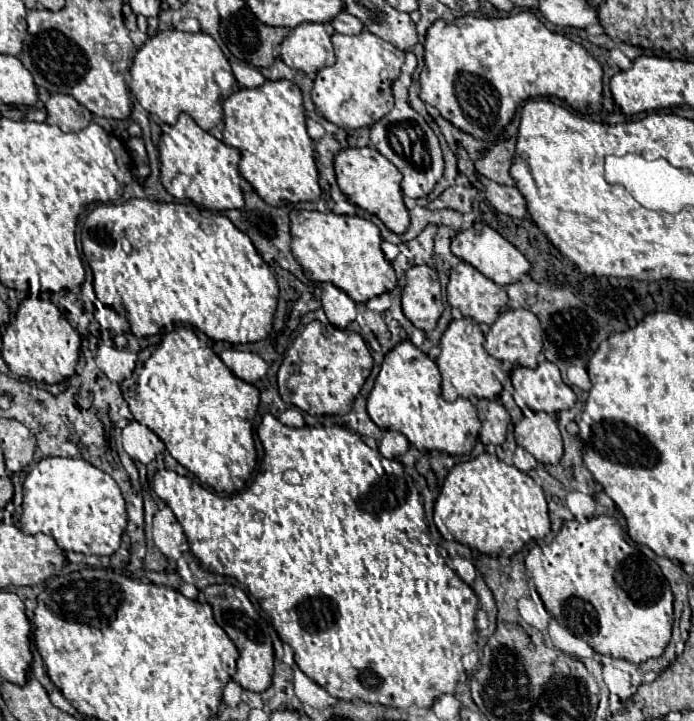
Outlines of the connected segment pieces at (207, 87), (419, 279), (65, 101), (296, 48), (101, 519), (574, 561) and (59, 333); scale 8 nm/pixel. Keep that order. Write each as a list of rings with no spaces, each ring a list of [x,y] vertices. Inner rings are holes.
[[[163,30],[147,38],[135,54],[129,90],[151,116],[165,124],[175,124],[177,116],[187,112],[203,130],[211,130],[223,120],[221,102],[227,96],[215,82],[219,68],[231,72],[223,50],[209,34]]]
[[[413,266],[407,270],[407,284],[403,288],[403,314],[421,330],[433,330],[437,326],[437,320],[443,312],[443,302],[441,302],[441,284],[437,278],[437,272],[429,266]]]
[[[53,94],[45,102],[47,124],[59,126],[63,132],[79,132],[91,122],[91,112],[69,94]]]
[[[305,22],[289,32],[279,46],[281,60],[305,74],[315,74],[335,62],[331,38],[323,24]]]
[[[43,458],[27,474],[23,482],[21,530],[25,534],[49,534],[65,552],[83,552],[85,546],[91,554],[113,554],[127,526],[125,500],[117,482],[85,462],[83,458]]]
[[[595,516],[585,524],[577,520],[563,522],[559,534],[547,546],[533,546],[525,556],[527,576],[531,576],[547,612],[569,632],[583,638],[595,652],[625,658],[641,664],[663,654],[671,640],[673,626],[673,594],[661,568],[629,546],[623,538],[621,524],[611,516]]]
[[[29,296],[19,304],[15,322],[11,322],[3,334],[1,354],[15,376],[25,376],[29,380],[57,384],[75,374],[79,348],[81,348],[81,336],[61,316],[57,306],[49,300]]]

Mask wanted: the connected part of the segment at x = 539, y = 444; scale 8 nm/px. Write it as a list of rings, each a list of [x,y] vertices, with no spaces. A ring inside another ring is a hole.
[[[519,400],[523,418],[515,424],[515,442],[543,464],[557,464],[563,456],[563,440],[557,422],[547,412],[529,410]]]

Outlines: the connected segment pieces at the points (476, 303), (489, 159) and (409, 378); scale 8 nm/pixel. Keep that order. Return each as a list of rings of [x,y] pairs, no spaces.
[[[459,262],[447,284],[447,302],[461,310],[463,316],[471,316],[479,324],[493,324],[501,310],[507,306],[507,292],[467,262]]]
[[[515,138],[501,140],[493,144],[491,148],[487,148],[483,158],[475,160],[475,170],[487,176],[489,180],[495,180],[505,186],[515,186],[513,178],[509,176],[513,154],[515,154]]]
[[[403,340],[385,354],[375,386],[367,398],[367,412],[379,428],[405,434],[417,450],[445,450],[453,456],[469,454],[481,428],[477,410],[467,398],[457,398],[455,402],[443,400],[439,380],[437,364],[413,342]]]

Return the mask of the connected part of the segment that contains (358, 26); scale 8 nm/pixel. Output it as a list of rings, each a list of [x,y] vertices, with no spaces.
[[[339,12],[331,20],[331,26],[339,34],[359,34],[359,32],[363,32],[363,24],[355,16],[351,16],[349,12]]]

